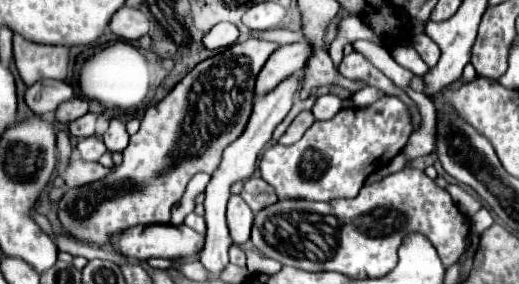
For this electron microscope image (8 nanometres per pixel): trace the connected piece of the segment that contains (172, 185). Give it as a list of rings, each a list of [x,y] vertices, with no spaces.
[[[260,39],[244,41],[244,49],[240,49],[240,45],[232,45],[232,49],[226,49],[198,63],[158,105],[148,107],[138,133],[130,137],[130,145],[124,149],[122,165],[112,167],[110,173],[100,181],[82,185],[78,189],[68,187],[64,191],[64,197],[58,203],[58,219],[64,221],[68,235],[76,241],[96,247],[112,247],[112,235],[122,233],[130,227],[170,223],[172,207],[184,195],[188,181],[200,171],[214,173],[222,161],[224,149],[246,129],[254,107],[256,77],[276,47],[276,43]]]

